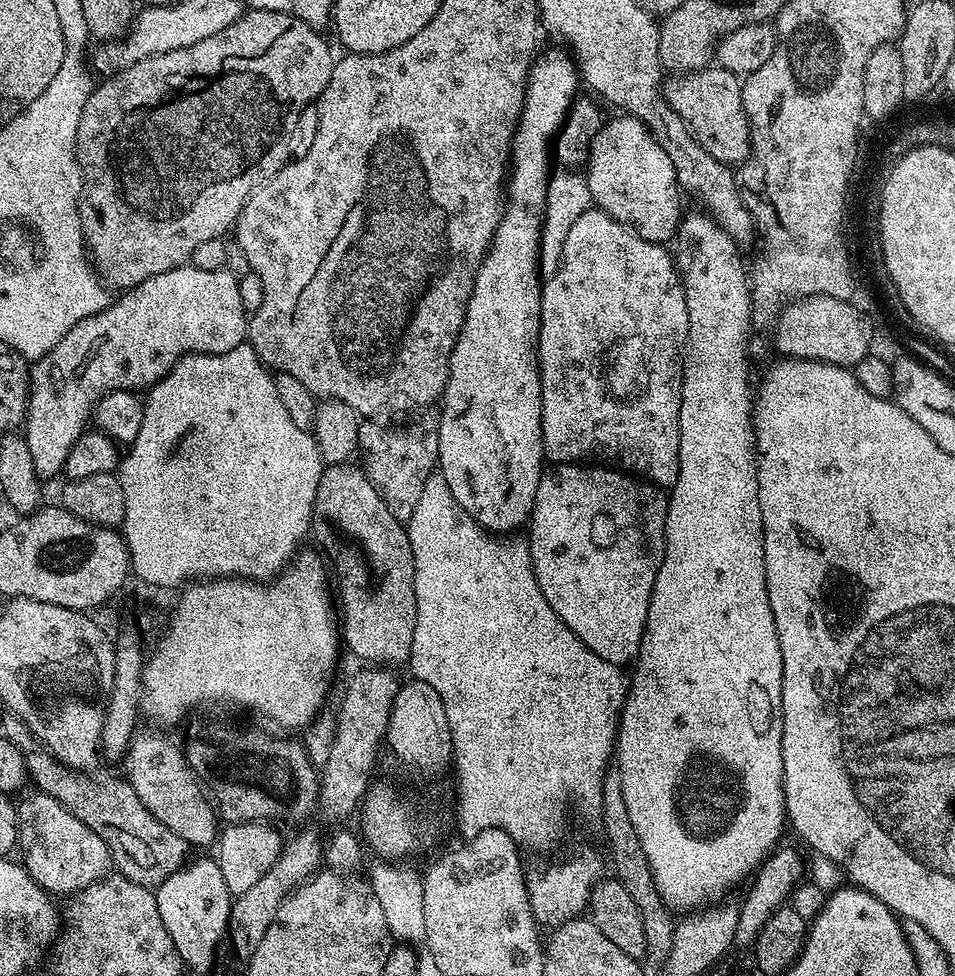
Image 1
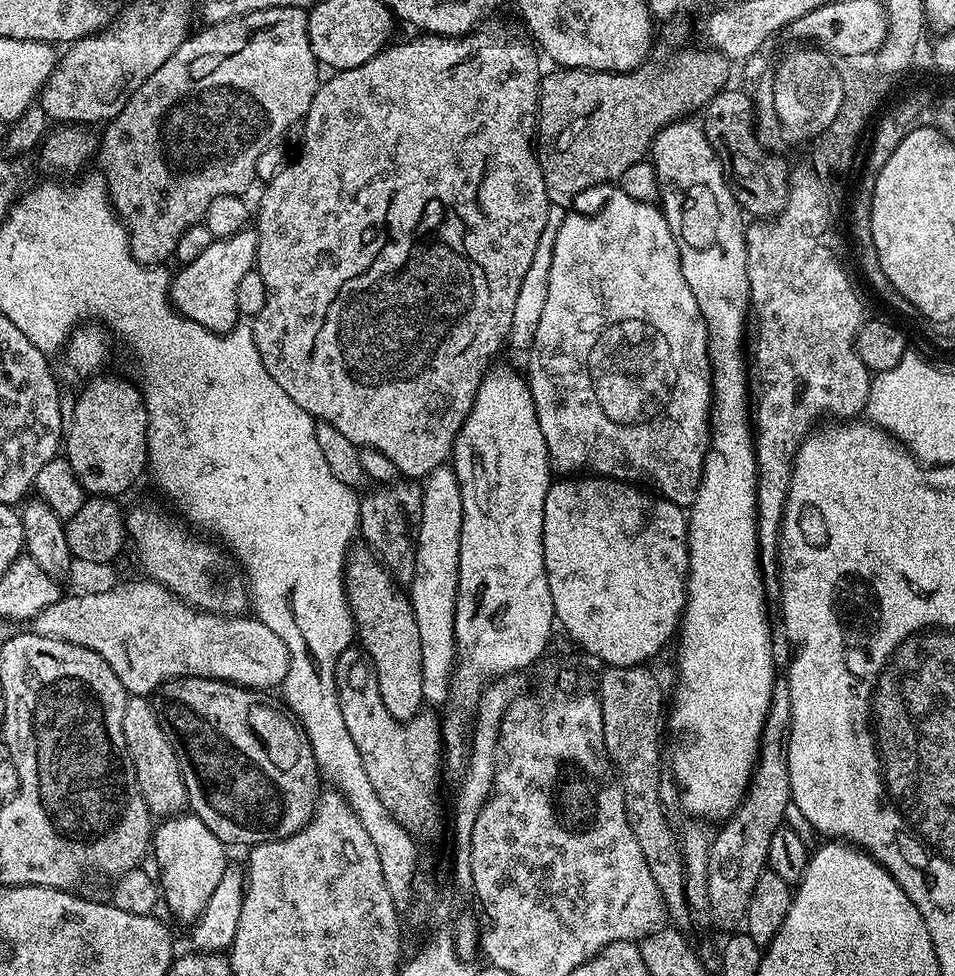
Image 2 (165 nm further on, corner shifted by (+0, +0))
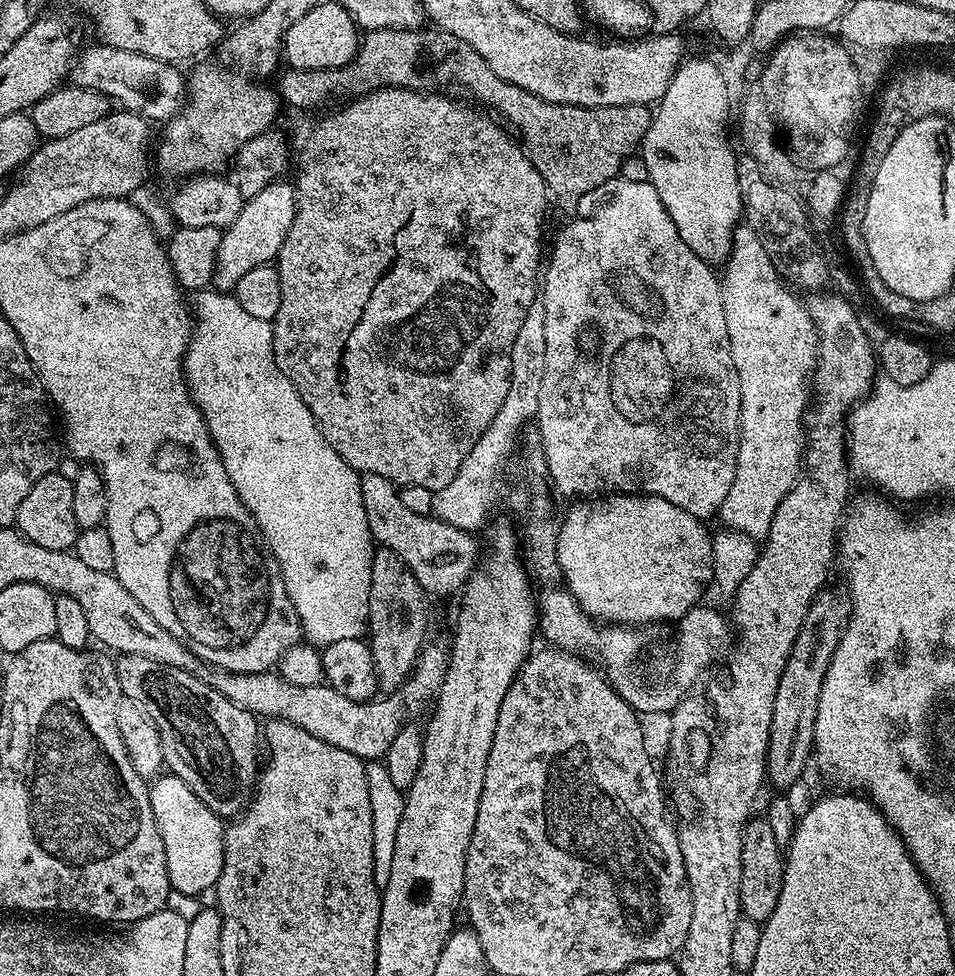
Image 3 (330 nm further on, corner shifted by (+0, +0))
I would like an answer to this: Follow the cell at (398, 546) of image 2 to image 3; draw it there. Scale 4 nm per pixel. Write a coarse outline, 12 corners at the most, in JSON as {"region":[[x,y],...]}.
{"region":[[394,550],[372,554],[366,639],[381,693],[426,643],[430,597]]}

